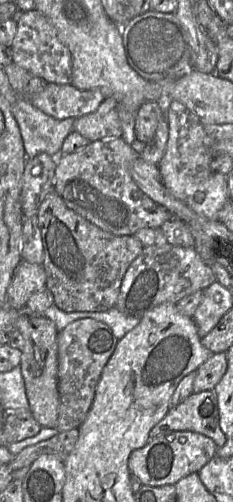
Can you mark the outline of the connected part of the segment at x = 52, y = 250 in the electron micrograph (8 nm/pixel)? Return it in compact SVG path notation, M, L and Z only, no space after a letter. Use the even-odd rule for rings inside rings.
M54 190L40 204L37 220L43 242L46 288L53 294L54 305L64 312L103 312L115 307L124 274L143 251L143 244L133 236L116 236L92 224L69 209Z

